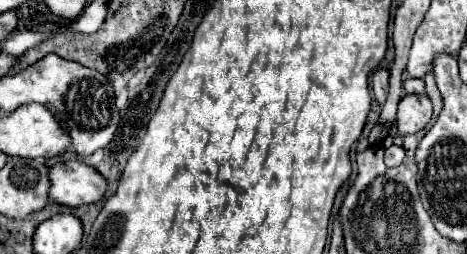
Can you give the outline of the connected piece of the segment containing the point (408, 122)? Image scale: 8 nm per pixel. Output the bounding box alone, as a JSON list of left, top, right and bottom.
[397,95,431,135]

